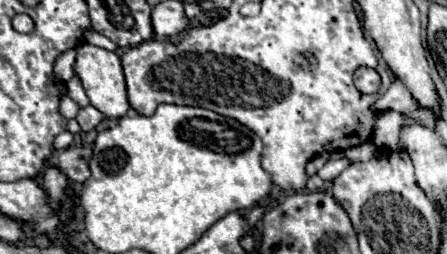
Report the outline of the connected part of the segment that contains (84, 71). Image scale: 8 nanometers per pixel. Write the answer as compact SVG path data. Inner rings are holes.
M82 44L78 48L74 72L80 76L82 86L86 90L86 96L88 96L90 104L96 110L100 110L106 118L122 118L122 116L126 116L126 112L130 110L128 94L126 94L126 80L124 80L124 72L122 72L122 62L114 52L108 52L108 50L98 48L98 46Z

